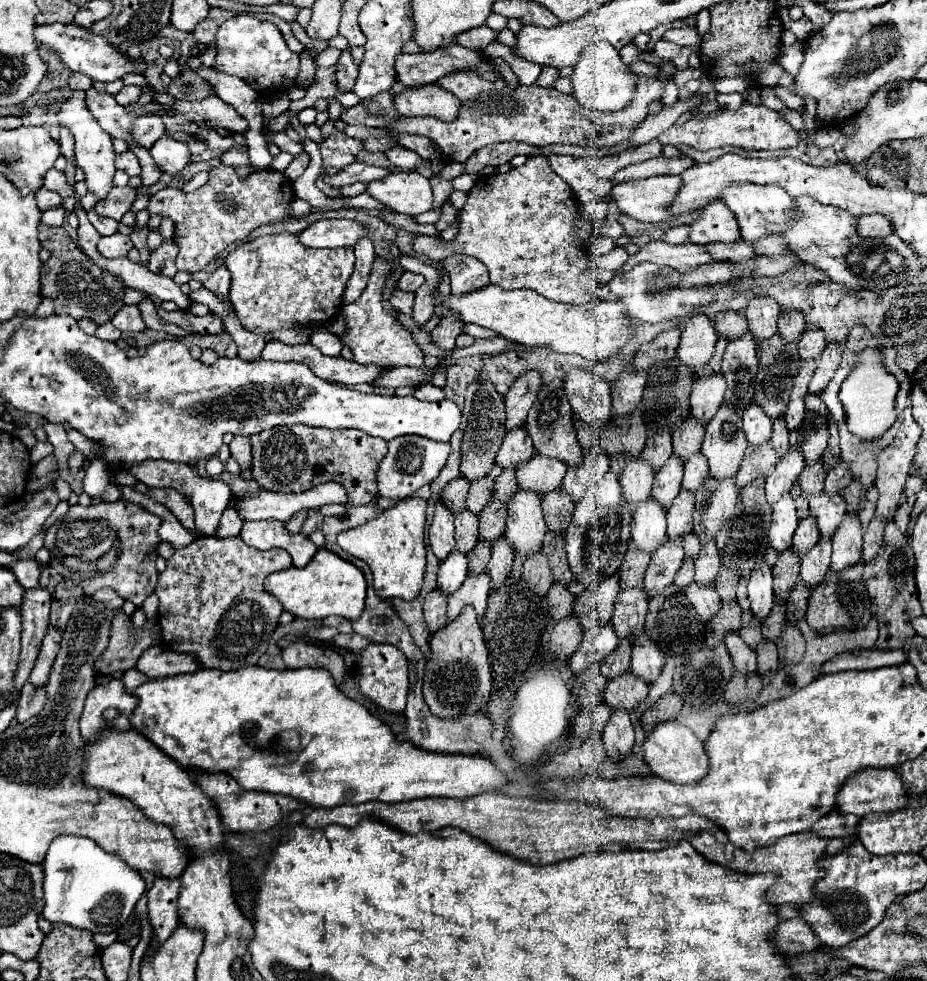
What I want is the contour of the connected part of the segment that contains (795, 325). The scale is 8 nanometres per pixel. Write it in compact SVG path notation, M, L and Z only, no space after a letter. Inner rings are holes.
M784 310L778 318L778 334L788 342L798 340L804 328L806 328L806 320L802 320L802 312Z

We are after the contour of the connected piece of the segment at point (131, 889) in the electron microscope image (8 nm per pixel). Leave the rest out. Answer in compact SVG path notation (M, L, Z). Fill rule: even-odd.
M58 836L52 840L44 868L44 912L48 922L64 922L90 932L118 930L146 890L144 880L118 856L104 852L90 838Z

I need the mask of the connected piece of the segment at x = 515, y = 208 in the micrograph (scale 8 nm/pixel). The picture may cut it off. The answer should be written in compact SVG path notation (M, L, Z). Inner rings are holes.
M530 156L526 164L518 168L510 168L504 174L482 176L468 192L466 204L460 212L460 228L452 242L446 242L442 236L424 236L416 234L412 240L412 252L424 254L432 262L440 262L450 254L466 254L478 258L490 274L490 282L502 286L504 290L520 290L530 288L544 298L554 302L568 304L588 304L598 296L592 288L598 286L588 266L590 250L594 244L594 224L584 224L578 220L580 208L570 192L570 186L550 168L548 160L542 156Z

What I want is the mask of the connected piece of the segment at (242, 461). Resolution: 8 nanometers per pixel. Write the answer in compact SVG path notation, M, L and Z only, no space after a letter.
M234 436L234 440L230 442L230 454L240 464L240 470L242 472L250 470L250 466L252 466L250 438L246 438L246 436Z

